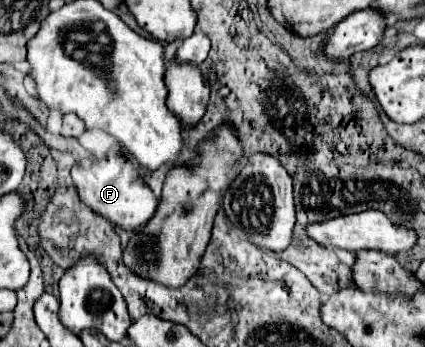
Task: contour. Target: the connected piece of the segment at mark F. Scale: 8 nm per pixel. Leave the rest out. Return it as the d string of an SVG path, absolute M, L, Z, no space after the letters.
M112 149L104 159L92 161L88 167L74 165L72 179L78 189L78 197L84 205L88 205L96 215L108 219L110 223L126 231L144 227L158 209L158 199L154 197L154 193L142 183L142 177L132 167L132 163L126 161L116 149Z

